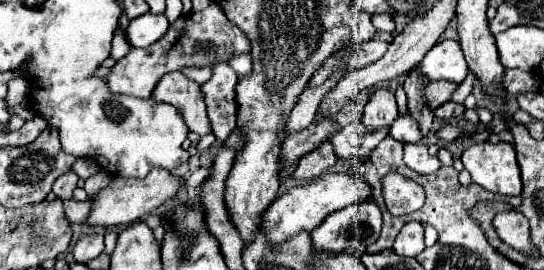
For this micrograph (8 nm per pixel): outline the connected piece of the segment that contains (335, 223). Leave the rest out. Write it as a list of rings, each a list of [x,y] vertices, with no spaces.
[[[361,201],[331,213],[311,235],[313,251],[343,253],[345,249],[365,249],[377,241],[381,231],[381,211],[373,201]]]

